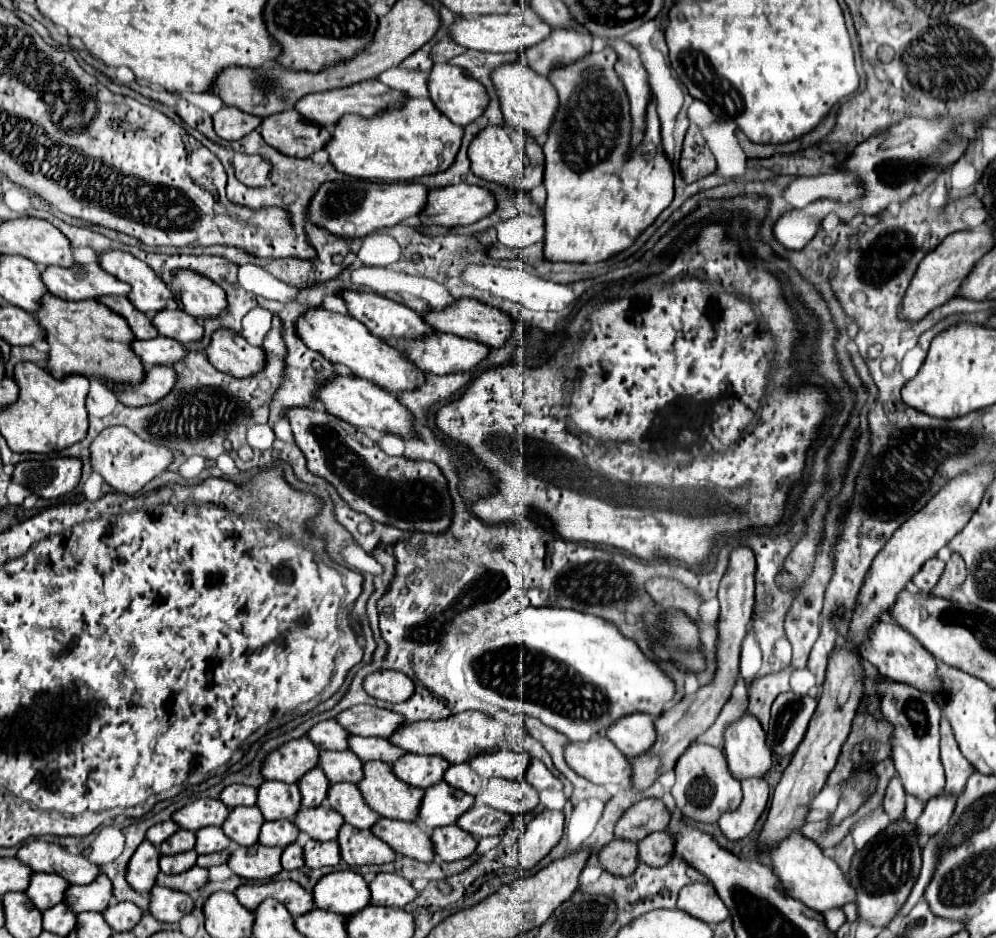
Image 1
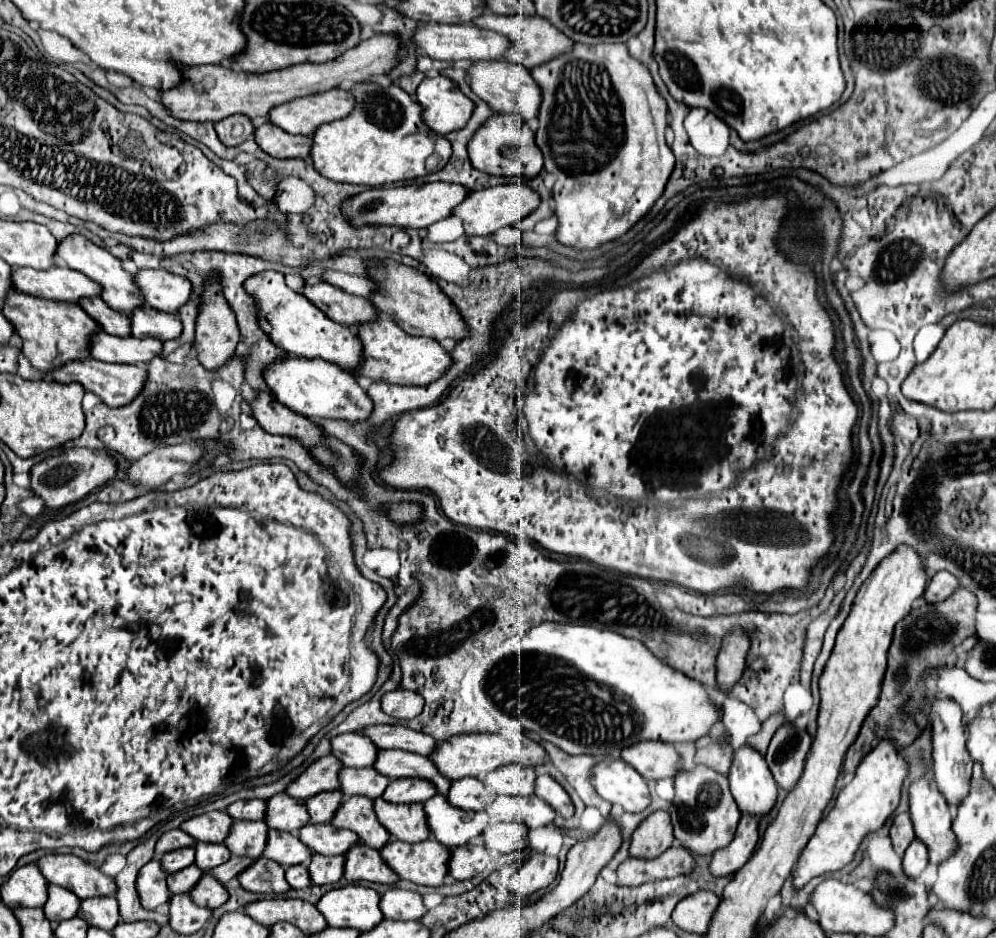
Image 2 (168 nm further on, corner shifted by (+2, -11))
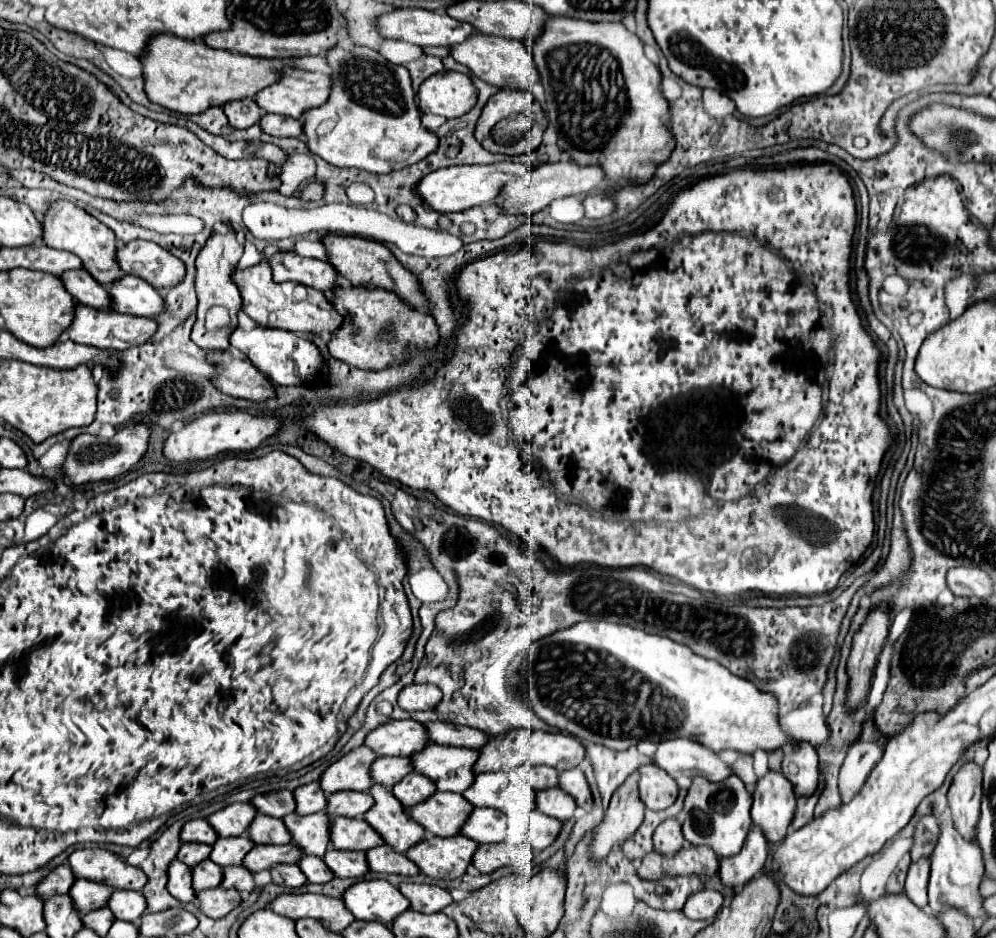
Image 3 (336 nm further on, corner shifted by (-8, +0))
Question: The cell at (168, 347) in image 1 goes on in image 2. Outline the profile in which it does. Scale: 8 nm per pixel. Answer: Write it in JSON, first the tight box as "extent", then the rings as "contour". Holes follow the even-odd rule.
{"extent":[89,331,163,363],"contour":[[[99,331],[89,337],[91,357],[105,363],[145,363],[155,355],[161,355],[163,343],[159,339],[137,339],[137,337],[115,337]]]}

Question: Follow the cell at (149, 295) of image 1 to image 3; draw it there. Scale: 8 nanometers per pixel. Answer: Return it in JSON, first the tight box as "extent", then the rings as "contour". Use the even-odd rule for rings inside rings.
{"extent":[41,202,123,286],"contour":[[[57,202],[51,206],[51,210],[41,218],[43,220],[43,240],[47,246],[55,250],[67,250],[73,252],[83,260],[85,270],[101,284],[101,286],[111,286],[117,282],[123,272],[117,264],[117,238],[115,234],[97,218],[87,214],[83,208],[75,206],[73,202]]]}

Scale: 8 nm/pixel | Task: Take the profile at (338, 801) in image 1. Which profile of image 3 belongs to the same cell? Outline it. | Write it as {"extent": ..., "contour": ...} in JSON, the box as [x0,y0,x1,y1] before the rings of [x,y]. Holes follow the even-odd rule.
{"extent":[363,784,425,854],"contour":[[[373,784],[369,794],[373,796],[375,804],[369,808],[369,812],[365,812],[363,818],[375,832],[379,832],[385,844],[405,854],[411,846],[423,840],[425,830],[403,812],[401,802],[391,794],[389,788]]]}

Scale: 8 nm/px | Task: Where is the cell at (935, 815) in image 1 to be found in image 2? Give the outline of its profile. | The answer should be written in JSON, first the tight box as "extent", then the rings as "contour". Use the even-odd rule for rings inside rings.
{"extent":[903,839,927,879],"contour":[[[915,839],[909,845],[909,849],[905,851],[903,871],[909,879],[917,879],[925,867],[927,867],[927,847],[923,847],[923,843],[919,843],[919,839]]]}

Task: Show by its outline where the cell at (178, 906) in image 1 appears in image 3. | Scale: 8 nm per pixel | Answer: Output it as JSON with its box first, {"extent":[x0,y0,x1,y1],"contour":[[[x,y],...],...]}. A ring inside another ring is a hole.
{"extent":[197,888,239,918],"contour":[[[209,888],[205,892],[197,892],[199,910],[209,918],[223,918],[239,904],[237,890],[225,888]]]}

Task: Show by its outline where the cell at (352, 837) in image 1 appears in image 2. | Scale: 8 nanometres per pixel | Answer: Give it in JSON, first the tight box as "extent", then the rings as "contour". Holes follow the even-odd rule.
{"extent":[345,845,399,885],"contour":[[[367,845],[353,847],[347,853],[345,879],[347,881],[385,883],[385,885],[395,885],[399,881],[395,871],[391,871],[391,867],[383,861],[381,853],[371,849],[371,847],[367,847]]]}

